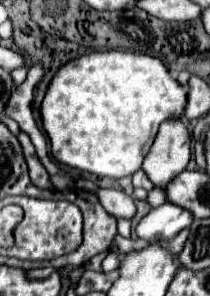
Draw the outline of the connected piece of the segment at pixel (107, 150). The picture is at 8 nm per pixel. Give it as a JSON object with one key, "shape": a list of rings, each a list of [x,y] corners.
{"shape":[[[108,50],[82,54],[60,66],[48,84],[46,96],[40,106],[40,116],[44,132],[50,138],[52,156],[56,162],[94,176],[124,178],[142,168],[142,162],[156,138],[160,122],[170,116],[180,116],[184,104],[184,88],[168,74],[166,66],[158,58],[140,52]]]}

